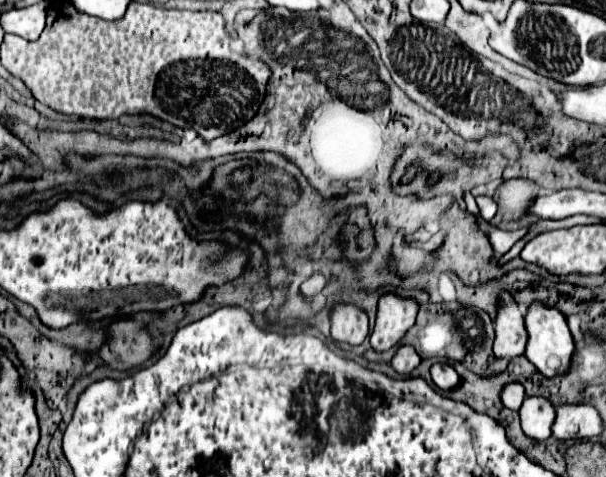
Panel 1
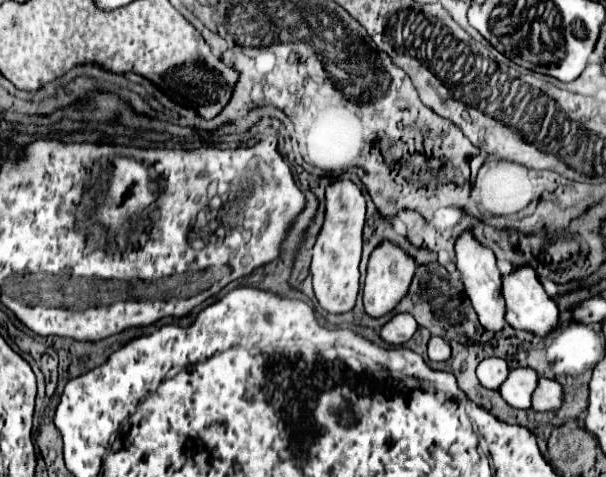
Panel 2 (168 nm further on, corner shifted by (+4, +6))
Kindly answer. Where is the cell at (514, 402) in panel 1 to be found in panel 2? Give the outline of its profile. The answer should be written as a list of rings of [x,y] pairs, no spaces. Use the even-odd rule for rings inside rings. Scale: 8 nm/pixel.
[[[485,358],[477,368],[477,378],[485,388],[497,390],[509,376],[509,366],[501,358]]]

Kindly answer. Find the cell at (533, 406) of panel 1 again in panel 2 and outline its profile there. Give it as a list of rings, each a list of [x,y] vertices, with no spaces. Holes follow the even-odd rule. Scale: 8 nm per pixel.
[[[515,368],[511,370],[509,378],[505,380],[505,384],[499,388],[503,400],[517,410],[531,410],[533,404],[533,392],[535,392],[535,384],[537,384],[539,376],[535,370],[531,368]]]

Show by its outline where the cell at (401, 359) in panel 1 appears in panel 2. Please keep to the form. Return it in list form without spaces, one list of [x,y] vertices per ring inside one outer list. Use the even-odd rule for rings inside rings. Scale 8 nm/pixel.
[[[397,314],[381,328],[381,338],[389,346],[403,346],[413,338],[415,332],[417,332],[415,318],[409,314]]]

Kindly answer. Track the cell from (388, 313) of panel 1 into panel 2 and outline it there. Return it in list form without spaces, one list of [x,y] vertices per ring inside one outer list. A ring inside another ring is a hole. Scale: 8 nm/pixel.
[[[383,242],[381,246],[377,246],[369,258],[367,278],[365,278],[365,286],[363,286],[365,312],[371,318],[381,318],[381,316],[393,312],[395,306],[407,296],[413,276],[415,276],[415,262],[403,250],[399,250],[397,246],[391,246],[389,242]]]

